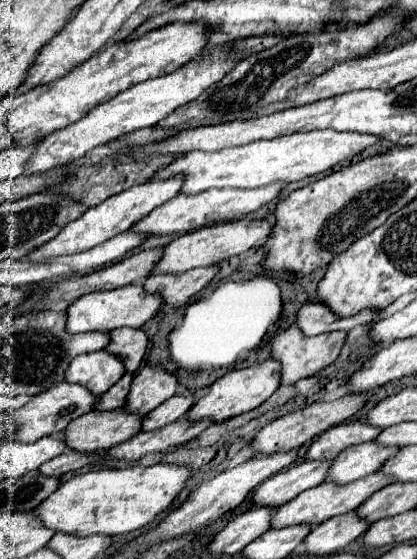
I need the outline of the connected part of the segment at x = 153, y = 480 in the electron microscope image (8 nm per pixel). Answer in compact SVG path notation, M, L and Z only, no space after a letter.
M150 465L150 467L126 467L126 469L100 469L90 473L72 475L60 481L56 493L46 497L32 515L56 533L74 537L88 535L120 535L142 529L154 517L170 507L186 485L190 471L180 465Z

